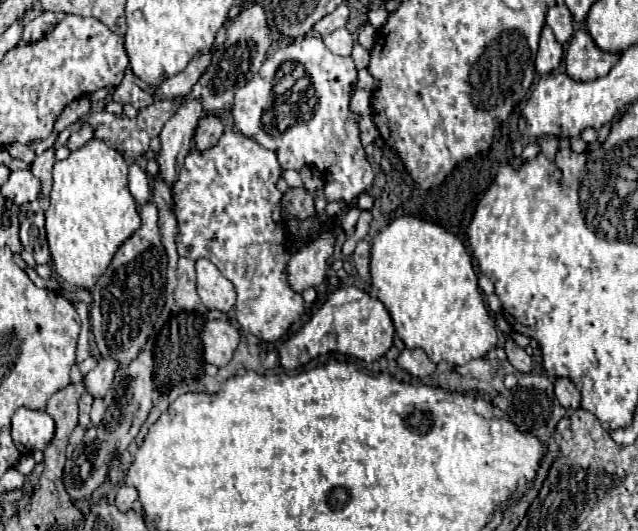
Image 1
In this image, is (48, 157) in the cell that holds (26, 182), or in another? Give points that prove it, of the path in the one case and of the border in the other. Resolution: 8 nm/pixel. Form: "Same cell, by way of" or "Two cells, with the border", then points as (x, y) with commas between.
Two cells, with the border (30, 167), (31, 172), (33, 172), (33, 174), (41, 181), (41, 196)

